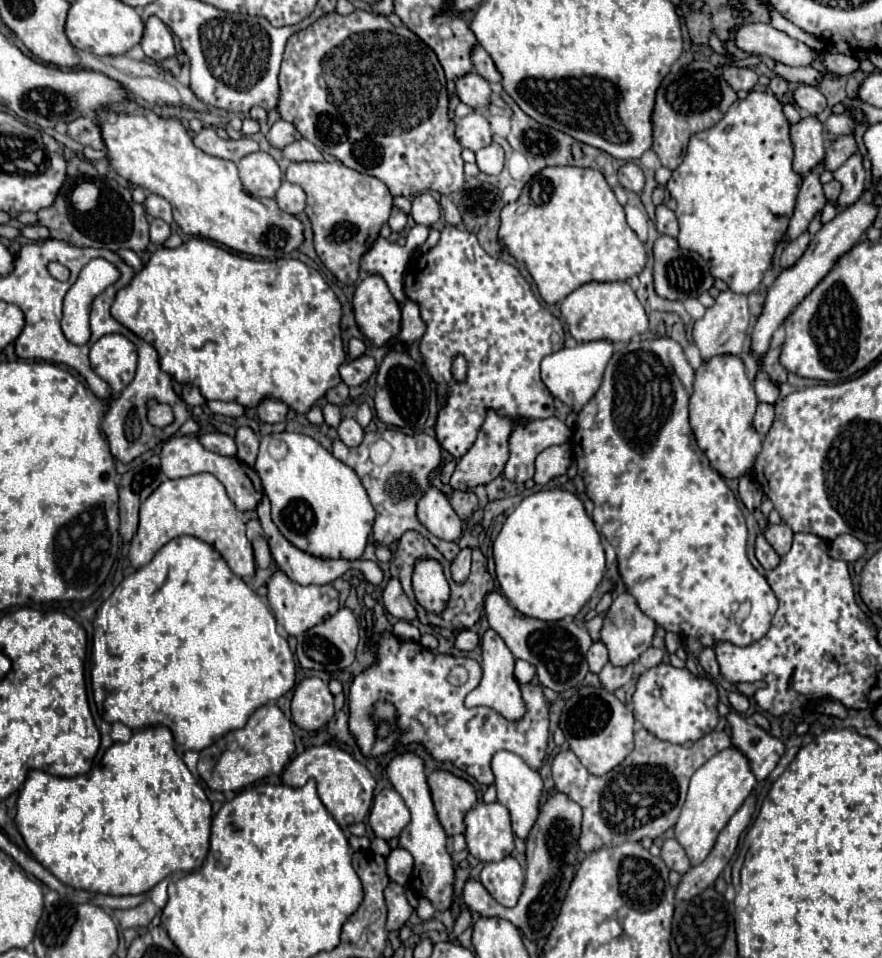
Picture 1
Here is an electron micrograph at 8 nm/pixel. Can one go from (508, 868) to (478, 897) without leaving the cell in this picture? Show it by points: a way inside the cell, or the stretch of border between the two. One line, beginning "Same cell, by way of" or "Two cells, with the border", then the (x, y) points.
Two cells, with the border (477, 877), (496, 902), (499, 902), (506, 908), (513, 908), (519, 902), (524, 889), (526, 879), (525, 866)

